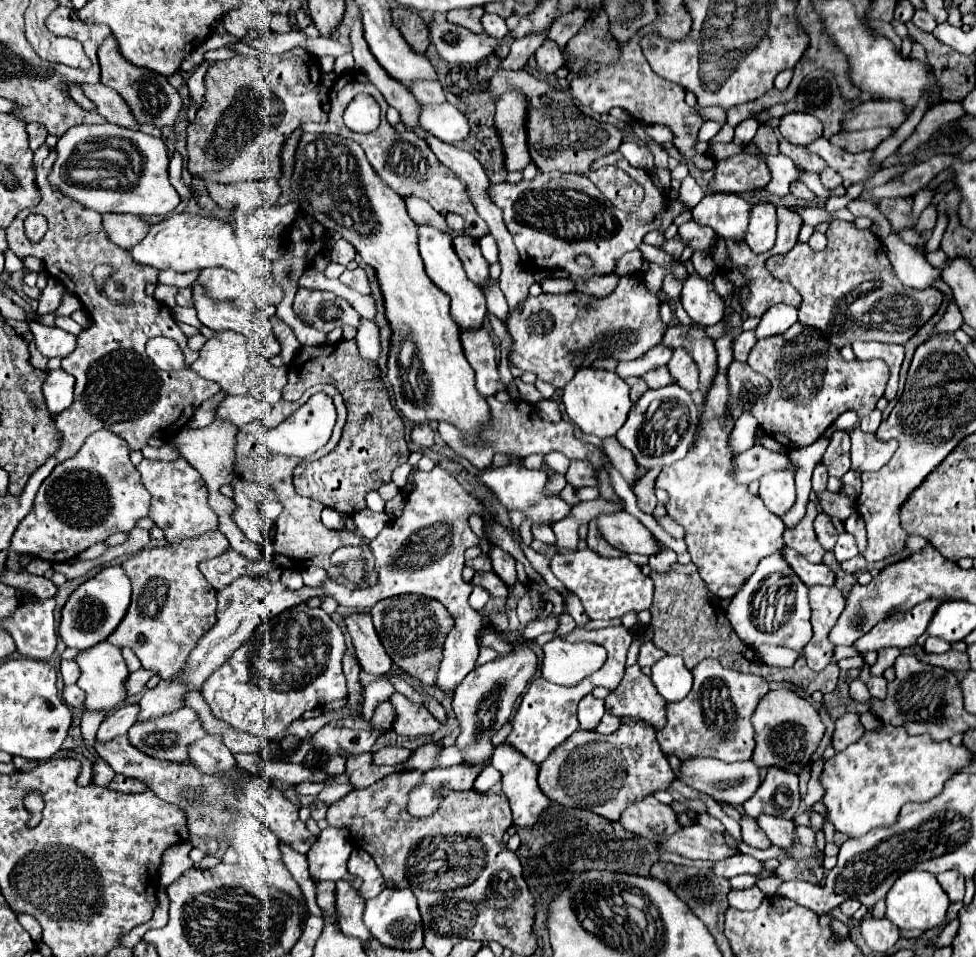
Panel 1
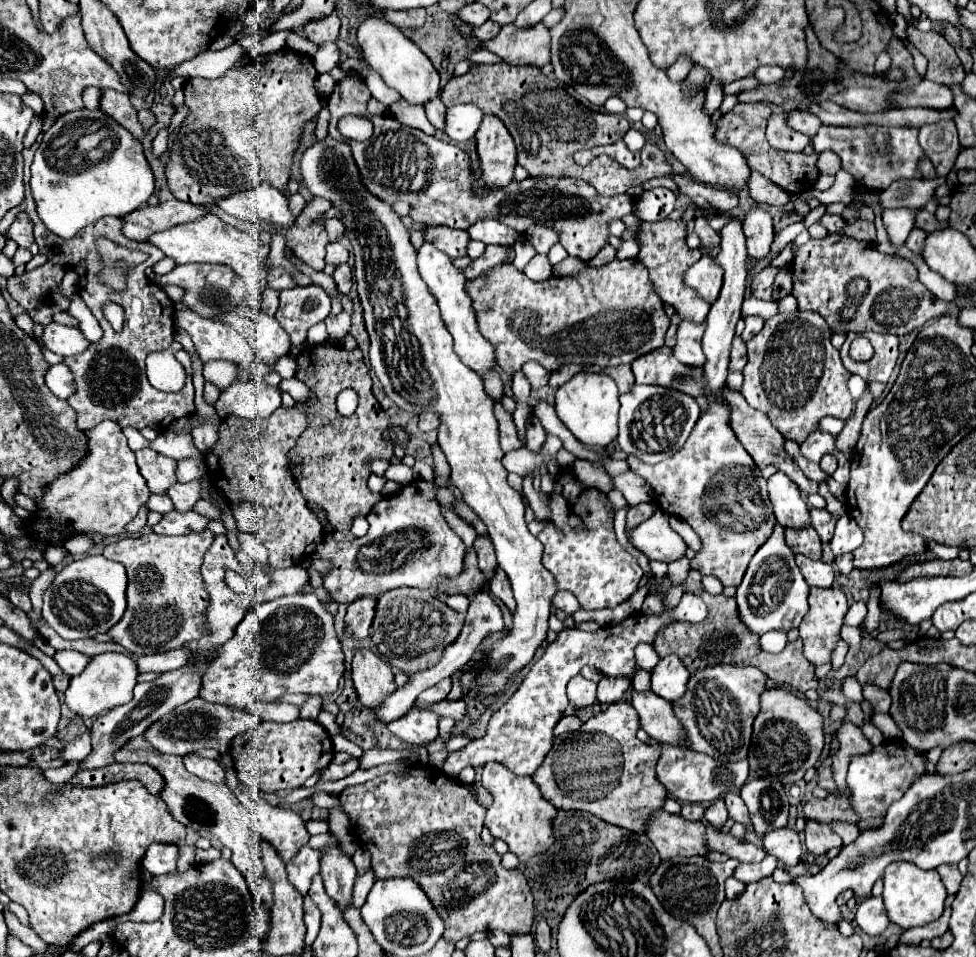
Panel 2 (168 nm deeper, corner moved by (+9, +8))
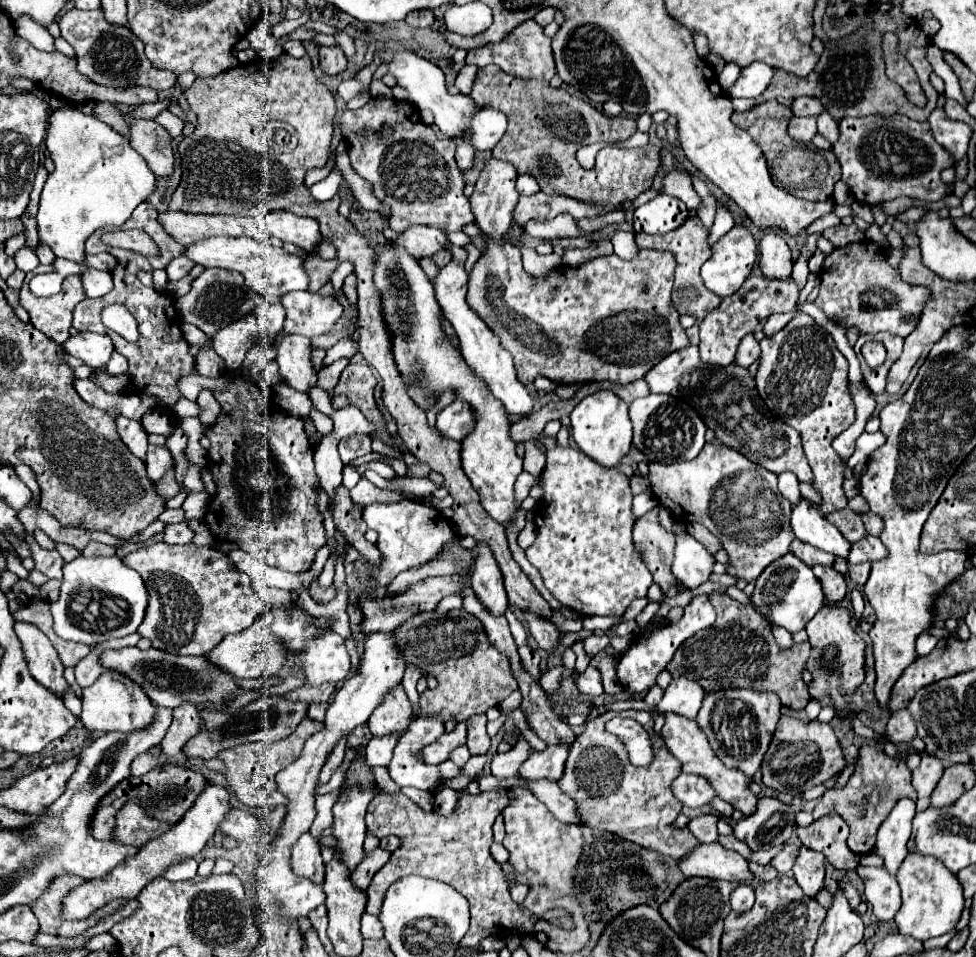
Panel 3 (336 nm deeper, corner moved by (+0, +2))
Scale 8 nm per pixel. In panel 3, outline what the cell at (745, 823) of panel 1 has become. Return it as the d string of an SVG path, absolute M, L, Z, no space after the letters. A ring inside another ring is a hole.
M667 714L667 720L665 720L665 726L661 730L663 734L663 740L665 740L665 746L669 748L669 752L681 760L683 764L683 772L685 774L697 774L697 776L703 776L709 780L709 784L713 786L713 790L717 792L717 796L725 802L729 802L735 810L741 810L745 816L753 814L755 806L757 806L757 796L751 792L749 784L751 784L751 776L745 776L741 774L741 770L733 770L733 768L727 768L719 758L717 754L713 752L713 748L709 746L709 740L707 736L703 734L703 730L695 724L695 722L689 722L687 718L681 718L677 714Z

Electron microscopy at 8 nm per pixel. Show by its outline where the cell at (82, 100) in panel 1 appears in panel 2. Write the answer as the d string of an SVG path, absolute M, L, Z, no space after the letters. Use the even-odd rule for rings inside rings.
M86 88L82 92L82 100L84 100L84 106L88 110L98 110L100 108L100 90L98 88Z

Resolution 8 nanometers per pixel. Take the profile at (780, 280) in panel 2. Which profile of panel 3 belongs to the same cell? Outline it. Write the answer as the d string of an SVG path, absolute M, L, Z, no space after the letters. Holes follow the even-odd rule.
M763 274L749 276L747 282L741 286L741 290L727 296L721 302L721 306L717 310L709 312L703 318L703 322L699 324L699 328L701 328L701 334L699 334L701 336L701 342L699 342L701 360L705 360L707 364L713 364L713 366L731 364L735 360L735 352L737 352L741 338L749 332L753 332L753 328L761 320L767 320L771 314L793 312L797 298L799 298L799 290L797 290L797 284L793 282L793 278L789 278L787 282L777 282L777 280L765 278Z

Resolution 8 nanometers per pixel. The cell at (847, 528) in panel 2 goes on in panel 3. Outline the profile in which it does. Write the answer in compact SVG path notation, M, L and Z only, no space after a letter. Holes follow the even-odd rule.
M867 536L861 542L853 544L851 556L849 556L849 564L859 564L859 562L877 562L881 558L887 558L887 548L883 546L883 542L875 536Z

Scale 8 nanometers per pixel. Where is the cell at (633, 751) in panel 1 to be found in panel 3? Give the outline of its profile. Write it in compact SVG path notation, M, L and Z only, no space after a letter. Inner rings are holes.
M603 712L601 716L587 720L587 728L581 736L577 736L577 742L573 744L573 750L569 752L565 764L565 774L559 780L559 788L579 804L581 816L587 826L617 834L623 840L635 842L663 856L671 856L679 862L699 846L699 840L691 834L691 830L671 828L671 822L681 814L683 808L683 804L671 792L671 782L679 774L681 762L667 750L663 738L653 732L653 718L649 712ZM613 716L633 718L649 732L657 750L651 766L637 768L629 764L627 752L623 750L619 740L605 730L605 722Z

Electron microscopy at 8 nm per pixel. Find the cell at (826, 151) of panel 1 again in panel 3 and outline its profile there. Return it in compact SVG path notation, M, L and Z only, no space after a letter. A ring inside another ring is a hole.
M873 114L845 118L839 122L839 130L841 136L833 144L833 152L843 168L841 180L851 188L857 202L875 206L899 196L937 202L947 196L941 172L955 166L955 158L933 138L929 122L917 122L903 114Z

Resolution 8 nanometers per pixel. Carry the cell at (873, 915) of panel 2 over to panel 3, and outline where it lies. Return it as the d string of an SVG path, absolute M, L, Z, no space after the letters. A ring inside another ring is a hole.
M859 866L857 874L865 878L865 898L873 906L879 922L891 922L901 908L901 892L897 878L887 868Z

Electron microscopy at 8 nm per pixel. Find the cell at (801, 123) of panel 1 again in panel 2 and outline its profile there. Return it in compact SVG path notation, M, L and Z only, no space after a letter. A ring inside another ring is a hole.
M792 110L786 114L786 124L796 130L802 132L806 136L814 136L814 132L822 126L820 120L812 114L812 112L802 112L802 110Z

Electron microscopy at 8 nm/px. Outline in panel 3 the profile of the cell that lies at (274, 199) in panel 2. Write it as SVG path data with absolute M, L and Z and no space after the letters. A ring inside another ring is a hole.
M283 210L273 212L273 236L283 242L295 244L307 254L311 254L323 238L313 218L297 216L293 212L283 212Z

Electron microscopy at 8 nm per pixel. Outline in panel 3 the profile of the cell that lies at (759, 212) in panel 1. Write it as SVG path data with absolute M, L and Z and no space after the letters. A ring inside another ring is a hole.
M767 230L765 236L759 240L759 254L759 268L767 278L787 280L791 276L793 258L781 234Z

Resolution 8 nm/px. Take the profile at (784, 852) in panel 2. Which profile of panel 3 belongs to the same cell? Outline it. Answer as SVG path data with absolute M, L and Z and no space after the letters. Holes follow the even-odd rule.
M801 848L797 862L793 866L793 876L801 890L815 898L823 890L823 880L825 880L825 856L821 852Z

